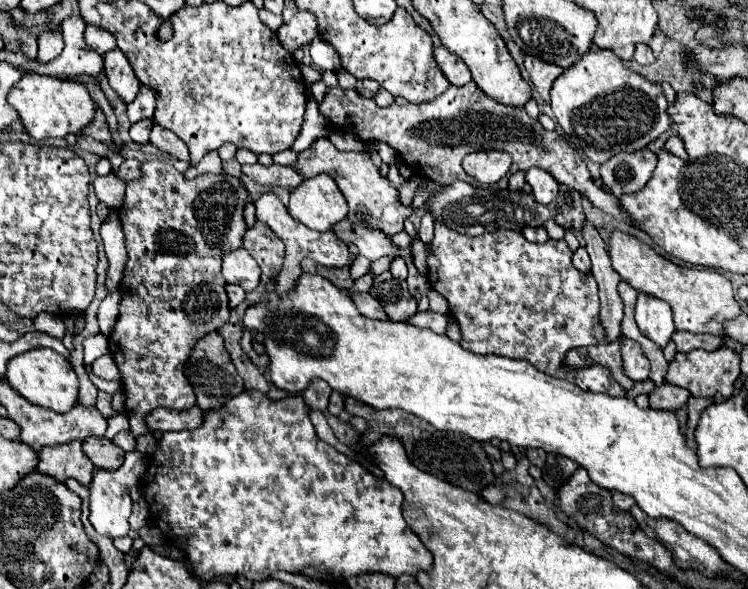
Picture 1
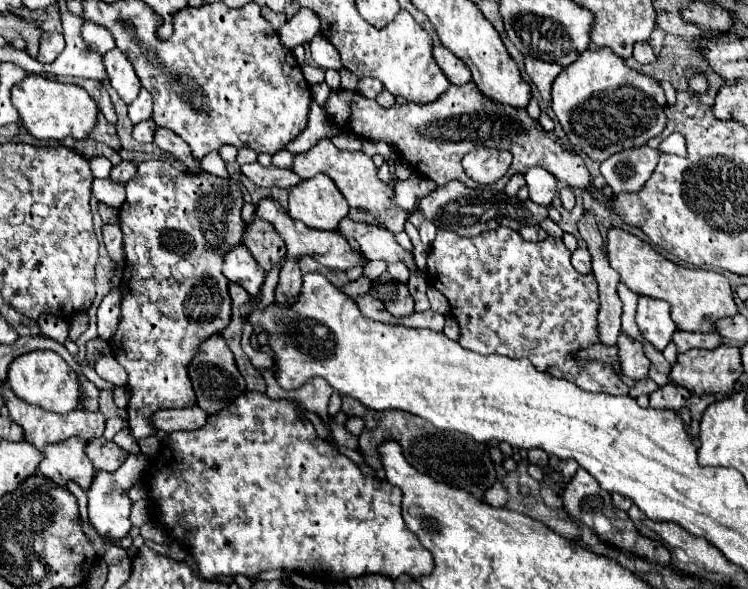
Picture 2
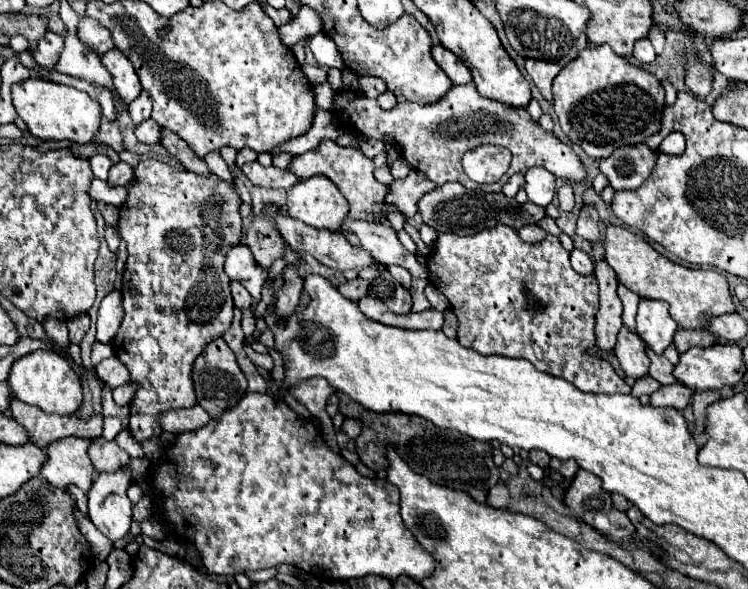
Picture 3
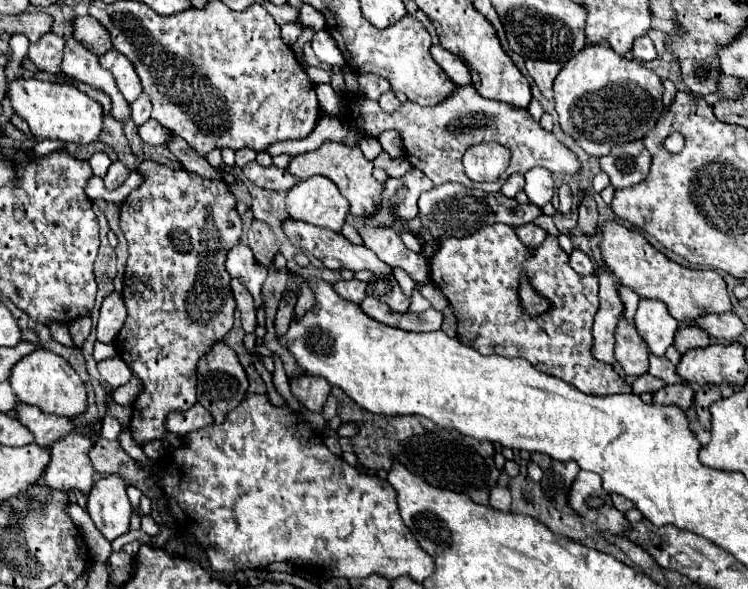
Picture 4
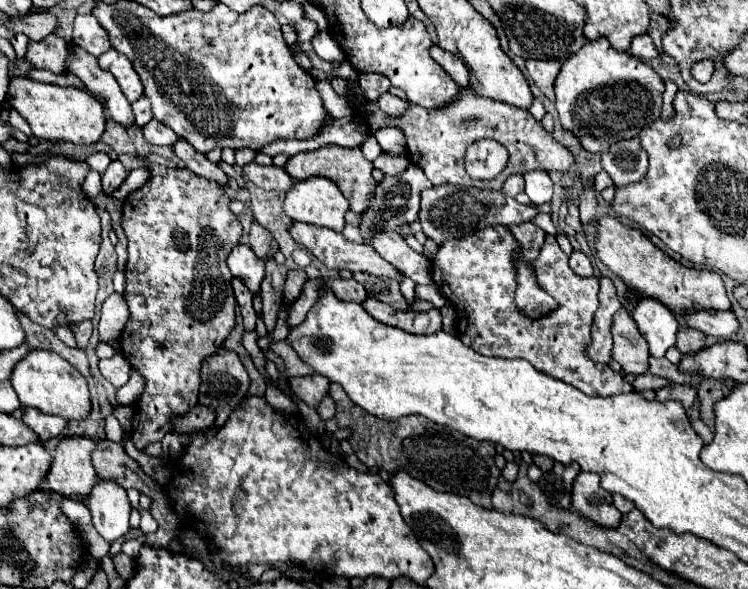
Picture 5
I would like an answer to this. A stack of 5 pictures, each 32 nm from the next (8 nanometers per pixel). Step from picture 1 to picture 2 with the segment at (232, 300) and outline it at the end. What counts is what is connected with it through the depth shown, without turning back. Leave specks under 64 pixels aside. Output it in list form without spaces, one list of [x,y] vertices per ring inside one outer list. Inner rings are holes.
[[[230,284],[230,296],[232,296],[232,308],[250,302],[250,294],[244,288],[240,288],[240,284]]]

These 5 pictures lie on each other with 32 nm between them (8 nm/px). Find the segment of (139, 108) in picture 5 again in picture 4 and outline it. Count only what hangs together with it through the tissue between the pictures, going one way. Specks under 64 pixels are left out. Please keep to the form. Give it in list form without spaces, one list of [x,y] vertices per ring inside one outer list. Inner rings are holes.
[[[144,92],[138,100],[134,100],[134,102],[130,104],[130,108],[132,108],[132,120],[134,120],[134,124],[136,124],[136,126],[142,126],[144,122],[148,122],[148,120],[150,120],[152,104],[150,104],[150,100],[148,100],[146,92]]]

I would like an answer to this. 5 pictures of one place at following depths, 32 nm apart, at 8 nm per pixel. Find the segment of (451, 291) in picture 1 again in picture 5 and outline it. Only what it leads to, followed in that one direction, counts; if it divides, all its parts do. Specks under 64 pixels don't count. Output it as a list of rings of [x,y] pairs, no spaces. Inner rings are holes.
[[[502,224],[488,226],[478,234],[440,246],[436,258],[432,260],[432,276],[436,286],[442,288],[444,296],[456,308],[458,338],[482,356],[524,358],[536,370],[556,380],[564,380],[566,384],[584,390],[586,394],[612,396],[630,392],[632,384],[628,384],[620,372],[614,372],[608,364],[592,364],[584,356],[584,348],[590,340],[594,312],[598,308],[598,278],[576,276],[568,266],[568,256],[560,250],[556,238],[546,236],[544,248],[538,260],[534,260],[534,272],[540,286],[556,298],[558,308],[540,320],[532,320],[520,314],[514,302],[516,254],[516,240]]]

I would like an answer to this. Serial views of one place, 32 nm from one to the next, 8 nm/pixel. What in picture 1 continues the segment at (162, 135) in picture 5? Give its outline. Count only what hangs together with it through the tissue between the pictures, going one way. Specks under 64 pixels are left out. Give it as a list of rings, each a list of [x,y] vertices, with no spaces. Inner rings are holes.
[[[140,120],[136,124],[132,124],[130,128],[130,138],[134,142],[140,142],[140,144],[148,144],[150,142],[150,130],[152,130],[154,122],[152,120]]]

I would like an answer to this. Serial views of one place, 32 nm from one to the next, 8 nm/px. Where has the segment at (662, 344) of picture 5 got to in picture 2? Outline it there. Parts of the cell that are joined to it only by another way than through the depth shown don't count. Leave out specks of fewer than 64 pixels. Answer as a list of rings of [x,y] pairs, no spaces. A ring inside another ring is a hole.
[[[640,296],[638,300],[636,324],[644,340],[648,340],[660,352],[670,344],[676,330],[676,324],[670,318],[668,304],[664,304],[664,300],[652,300],[646,296]]]

